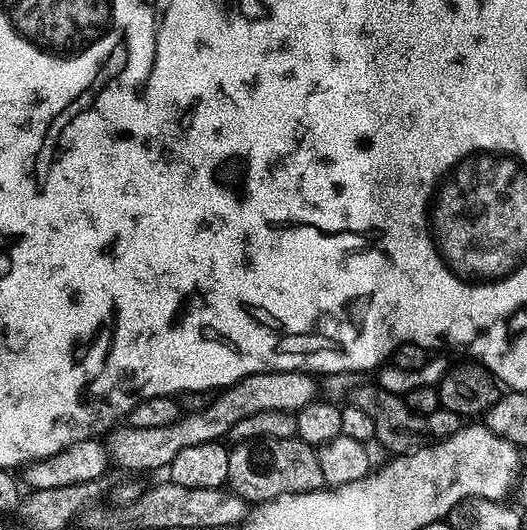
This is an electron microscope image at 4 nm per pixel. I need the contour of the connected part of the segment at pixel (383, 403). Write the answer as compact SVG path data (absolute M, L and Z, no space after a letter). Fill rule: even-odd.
M371 382L352 393L351 400L359 406L359 410L364 410L371 417L371 422L375 422L375 437L386 447L389 454L408 454L422 446L447 440L463 426L462 416L448 412L443 407L438 408L435 414L415 414L407 410L402 397L391 394Z

